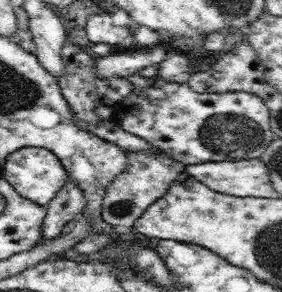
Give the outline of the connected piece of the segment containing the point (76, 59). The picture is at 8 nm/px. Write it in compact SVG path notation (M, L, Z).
M67 42L63 45L62 51L62 57L65 61L65 72L57 80L59 81L63 96L67 99L69 107L76 112L76 117L95 126L104 120L96 114L96 109L99 105L112 107L124 96L130 95L130 92L133 90L133 83L128 81L127 77L100 79L94 71L96 57L93 54L88 54L85 45L82 47L82 43Z

